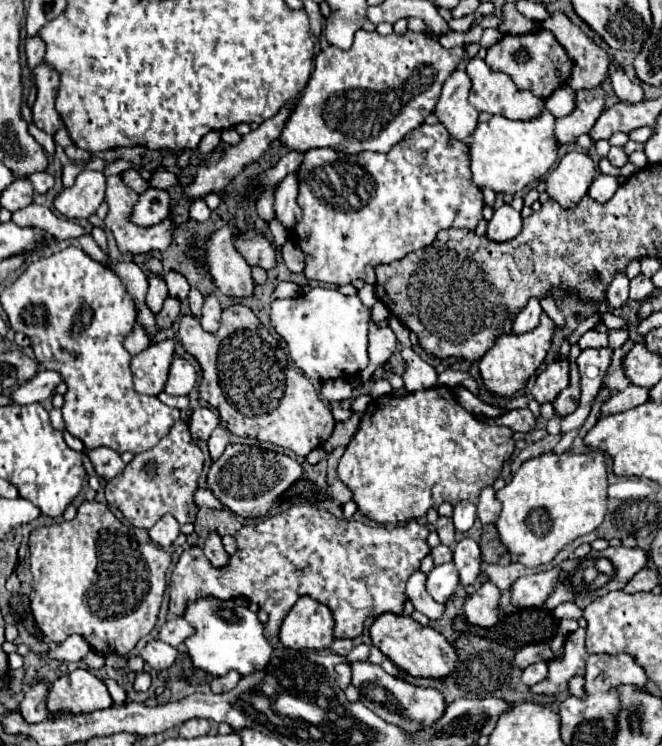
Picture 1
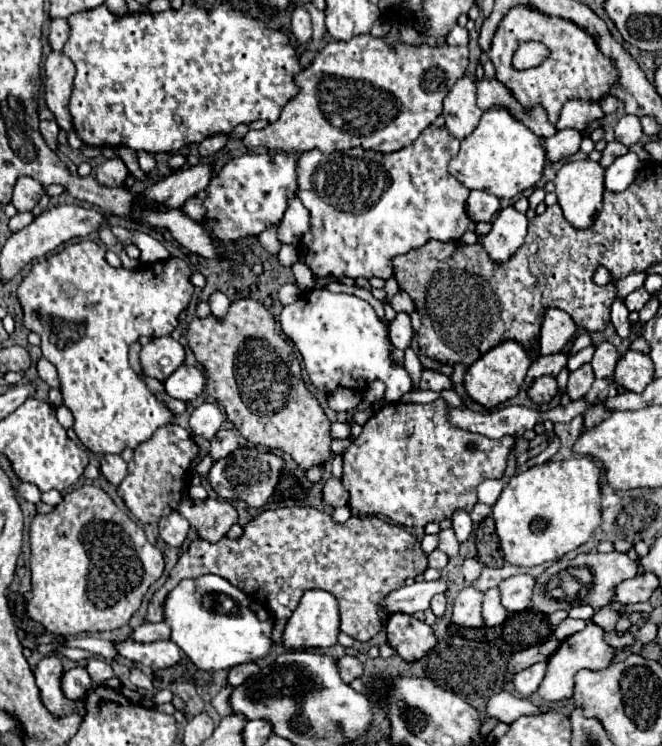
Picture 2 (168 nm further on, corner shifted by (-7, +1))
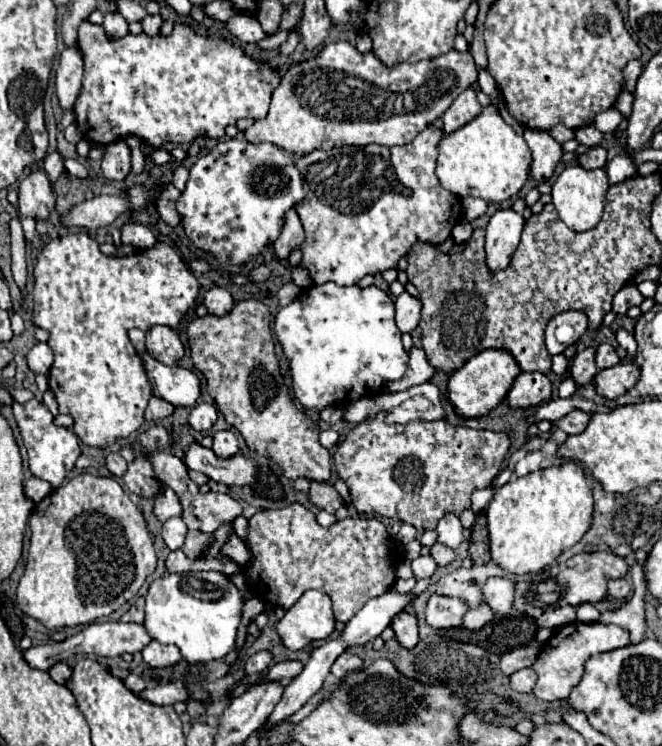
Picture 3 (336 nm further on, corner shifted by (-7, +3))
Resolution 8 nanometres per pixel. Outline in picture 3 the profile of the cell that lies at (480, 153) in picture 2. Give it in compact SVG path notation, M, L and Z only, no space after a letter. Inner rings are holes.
M490 104L466 126L446 134L438 144L436 176L452 194L482 198L486 202L504 202L520 192L530 178L532 154L524 138L516 134Z

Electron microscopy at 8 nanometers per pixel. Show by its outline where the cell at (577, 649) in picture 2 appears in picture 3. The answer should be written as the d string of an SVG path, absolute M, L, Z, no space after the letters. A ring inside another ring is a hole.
M572 622L562 628L558 628L552 638L542 646L542 652L538 654L538 660L532 664L534 672L538 674L538 682L534 686L534 694L542 700L568 700L570 690L582 680L584 662L600 652L610 652L622 646L628 646L628 632L614 626L614 624L602 624L602 622Z

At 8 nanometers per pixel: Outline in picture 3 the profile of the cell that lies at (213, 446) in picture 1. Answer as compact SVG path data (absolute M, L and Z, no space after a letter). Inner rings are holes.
M222 430L214 434L214 446L212 446L214 454L218 458L232 458L238 454L238 440L236 434L232 430Z

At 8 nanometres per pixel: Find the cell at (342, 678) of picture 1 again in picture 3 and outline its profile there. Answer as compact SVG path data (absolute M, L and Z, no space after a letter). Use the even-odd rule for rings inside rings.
M344 652L336 658L334 666L332 666L332 674L336 678L342 678L346 672L352 672L352 670L360 670L362 668L362 658L356 656L356 654L350 654L350 652Z

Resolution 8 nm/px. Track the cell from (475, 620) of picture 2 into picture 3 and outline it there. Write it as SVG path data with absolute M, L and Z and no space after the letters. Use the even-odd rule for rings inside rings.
M432 594L426 608L426 622L428 626L440 628L456 628L462 624L462 616L466 614L468 606L460 598L446 598Z

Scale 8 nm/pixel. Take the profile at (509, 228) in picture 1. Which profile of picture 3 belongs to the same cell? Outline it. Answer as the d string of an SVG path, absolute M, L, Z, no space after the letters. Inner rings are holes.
M498 210L490 216L486 226L486 256L490 270L504 270L520 242L520 234L524 228L524 218L508 210Z

